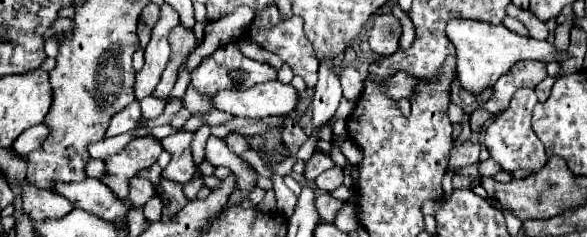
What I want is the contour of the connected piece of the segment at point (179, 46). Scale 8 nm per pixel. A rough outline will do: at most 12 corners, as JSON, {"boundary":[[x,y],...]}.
{"boundary":[[184,25],[168,37],[172,53],[156,97],[172,91],[182,63],[198,45]]}

